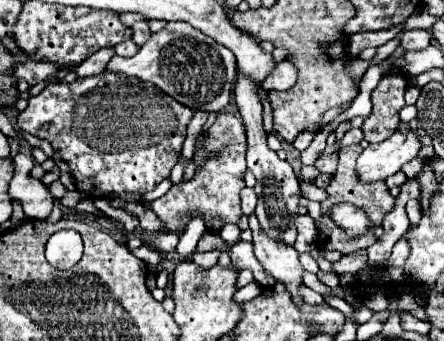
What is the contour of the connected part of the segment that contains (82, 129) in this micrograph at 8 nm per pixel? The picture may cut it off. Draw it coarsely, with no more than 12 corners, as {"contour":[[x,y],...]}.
{"contour":[[121,73],[49,83],[17,125],[95,199],[169,177],[193,111]]}

